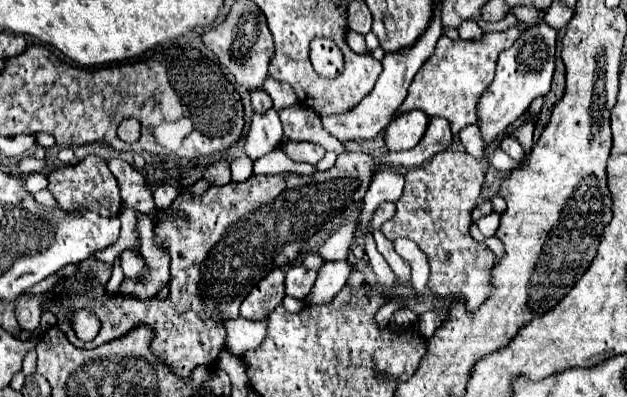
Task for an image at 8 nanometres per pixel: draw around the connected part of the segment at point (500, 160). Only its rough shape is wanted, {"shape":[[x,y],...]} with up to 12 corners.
{"shape":[[496,148],[490,156],[498,172],[512,172],[520,164]]}

